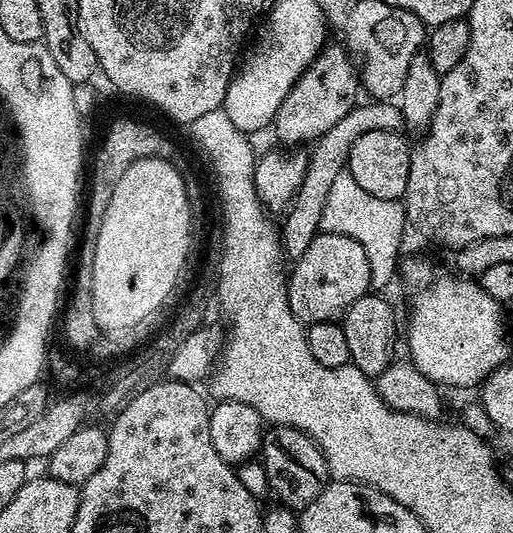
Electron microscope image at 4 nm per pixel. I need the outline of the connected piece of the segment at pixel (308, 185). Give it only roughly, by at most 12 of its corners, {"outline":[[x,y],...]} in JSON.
{"outline":[[393,102],[358,103],[312,145],[280,225],[295,262],[321,226],[331,182],[371,130],[400,129]]}

